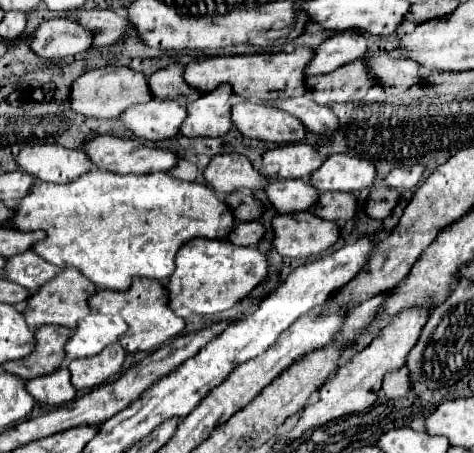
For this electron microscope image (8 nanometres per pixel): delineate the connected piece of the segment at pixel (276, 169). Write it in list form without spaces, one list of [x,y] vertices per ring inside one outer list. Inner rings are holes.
[[[294,143],[266,151],[260,173],[272,179],[308,179],[320,165],[322,157],[312,145]]]

